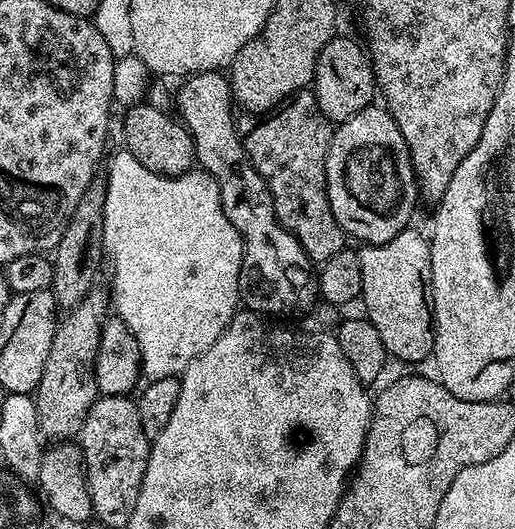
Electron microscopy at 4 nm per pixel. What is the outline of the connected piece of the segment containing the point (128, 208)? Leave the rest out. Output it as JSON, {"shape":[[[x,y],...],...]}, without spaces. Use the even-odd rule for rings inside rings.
{"shape":[[[118,149],[119,152],[109,162],[109,174],[104,175],[105,180],[105,203],[103,204],[103,250],[113,261],[113,286],[111,285],[111,306],[116,317],[131,328],[135,340],[139,340],[139,352],[141,353],[141,372],[149,382],[163,380],[164,378],[175,378],[181,375],[191,364],[191,360],[198,358],[227,328],[227,324],[233,319],[239,309],[239,268],[243,256],[244,242],[241,240],[241,233],[227,220],[227,216],[221,207],[221,197],[217,182],[209,173],[200,168],[194,168],[187,174],[180,174],[169,178],[165,174],[151,172],[151,168],[143,168],[135,156],[127,149]]]}

